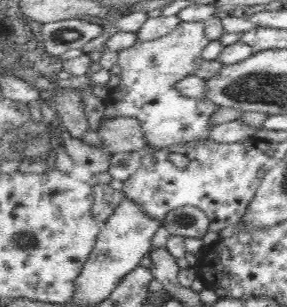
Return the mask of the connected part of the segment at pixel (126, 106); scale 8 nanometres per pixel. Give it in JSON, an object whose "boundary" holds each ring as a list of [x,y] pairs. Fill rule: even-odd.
{"boundary":[[[182,21],[170,34],[158,40],[136,42],[132,48],[119,51],[120,83],[109,89],[104,100],[104,118],[138,119],[150,150],[208,139],[208,132],[213,128],[210,118],[218,110],[218,105],[208,99],[182,96],[173,89],[177,82],[192,75],[203,64],[202,51],[209,43],[205,26],[204,21]]]}

